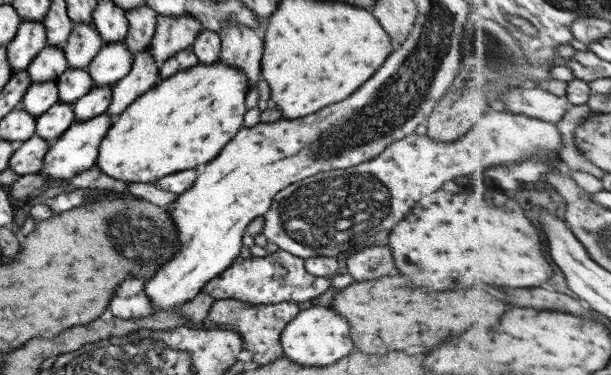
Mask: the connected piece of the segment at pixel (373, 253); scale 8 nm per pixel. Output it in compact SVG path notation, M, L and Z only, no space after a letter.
M377 244L370 246L372 248L358 250L345 260L345 274L350 274L350 278L354 282L386 276L386 274L392 274L392 270L394 270L392 256L386 245L382 248L378 248Z

